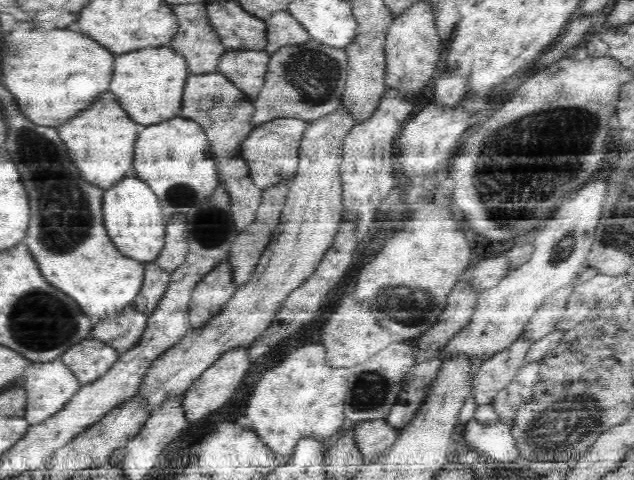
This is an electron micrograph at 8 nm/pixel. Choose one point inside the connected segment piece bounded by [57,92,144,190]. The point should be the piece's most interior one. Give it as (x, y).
(100, 139)

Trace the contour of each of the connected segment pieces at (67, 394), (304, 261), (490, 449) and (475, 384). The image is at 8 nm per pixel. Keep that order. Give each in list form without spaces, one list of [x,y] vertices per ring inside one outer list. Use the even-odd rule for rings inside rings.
[[[61,358],[48,362],[31,361],[23,378],[23,387],[26,389],[28,397],[25,417],[31,425],[42,423],[44,420],[48,420],[50,416],[54,416],[56,412],[60,412],[62,408],[66,407],[66,404],[71,402],[72,396],[82,386],[74,371],[64,364]]]
[[[342,110],[309,123],[300,144],[296,178],[289,184],[280,224],[274,230],[273,240],[260,258],[254,274],[236,290],[218,315],[203,327],[190,330],[148,363],[133,397],[143,408],[145,416],[149,417],[162,408],[164,402],[182,394],[192,381],[199,379],[227,352],[247,349],[260,339],[276,318],[284,300],[318,268],[339,232],[342,220],[340,166],[344,140],[354,126],[354,120]]]
[[[498,419],[493,423],[470,420],[465,424],[464,438],[472,441],[480,451],[488,452],[497,461],[508,462],[525,459],[520,442],[514,437],[513,421]]]
[[[522,336],[512,346],[480,364],[472,379],[472,394],[477,404],[490,404],[496,392],[508,384],[526,362],[533,344],[532,337]]]

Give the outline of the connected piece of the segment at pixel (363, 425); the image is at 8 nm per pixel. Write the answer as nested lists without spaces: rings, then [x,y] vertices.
[[[386,419],[362,421],[356,424],[356,441],[366,462],[378,460],[401,434],[401,429],[388,424]]]

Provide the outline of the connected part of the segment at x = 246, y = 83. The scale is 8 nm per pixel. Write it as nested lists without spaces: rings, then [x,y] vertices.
[[[230,50],[222,58],[217,70],[248,93],[248,96],[256,99],[267,84],[271,56],[266,51]]]

